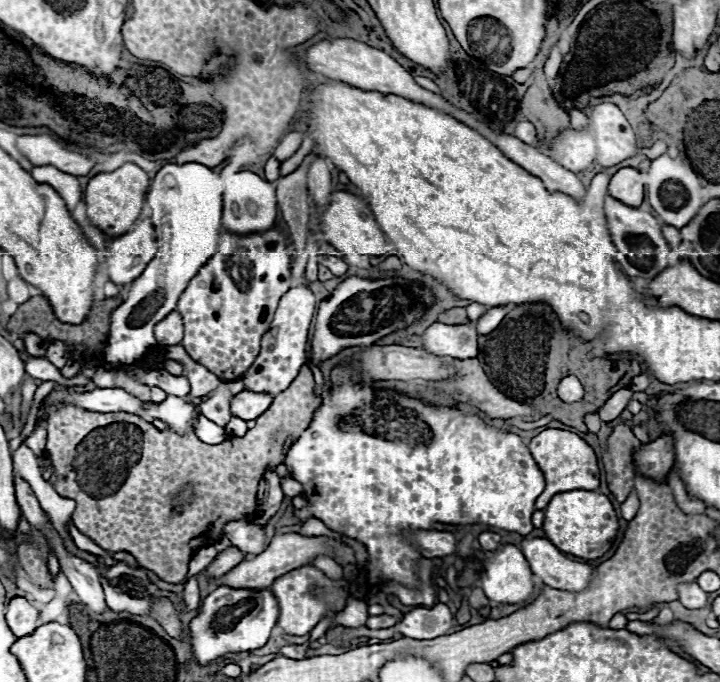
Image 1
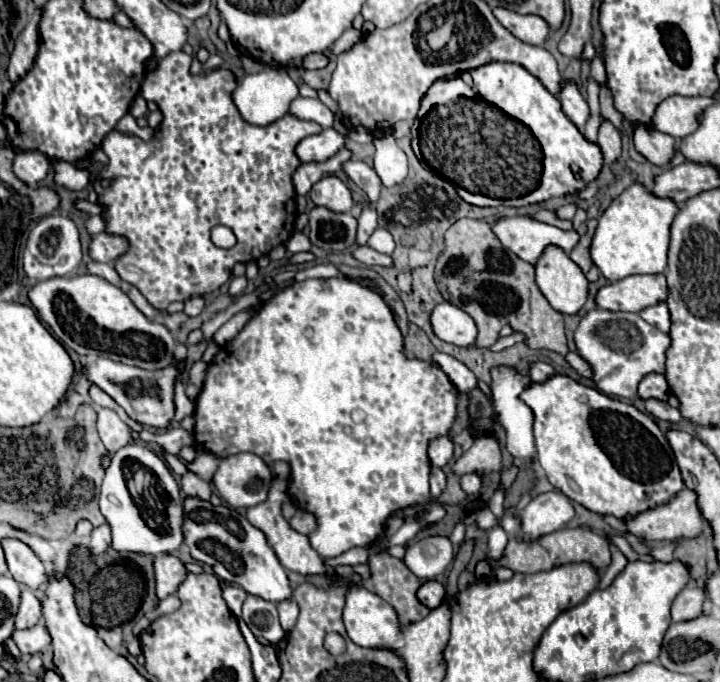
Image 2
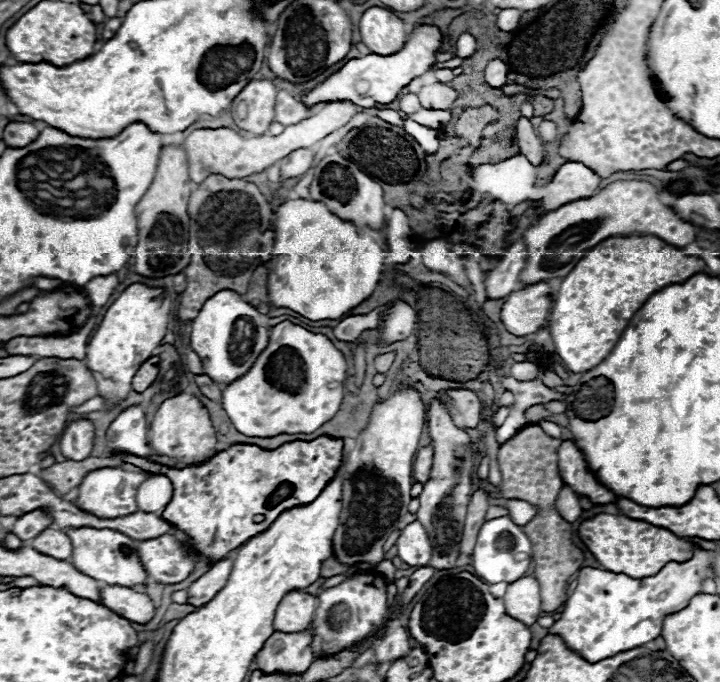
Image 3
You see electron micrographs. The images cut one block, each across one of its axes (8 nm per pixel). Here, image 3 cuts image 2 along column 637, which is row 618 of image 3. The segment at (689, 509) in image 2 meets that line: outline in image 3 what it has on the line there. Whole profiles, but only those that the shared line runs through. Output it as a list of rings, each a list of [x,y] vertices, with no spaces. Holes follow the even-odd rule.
[[[524,576],[512,582],[504,594],[506,614],[524,622],[526,626],[534,624],[540,610],[540,584],[534,576]]]

